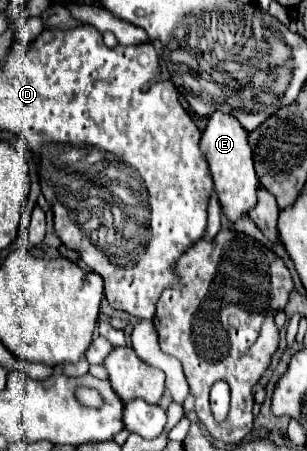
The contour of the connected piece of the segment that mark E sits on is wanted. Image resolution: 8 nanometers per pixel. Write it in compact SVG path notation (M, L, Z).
M214 112L208 120L206 130L202 132L200 150L208 162L208 170L214 180L214 190L220 200L220 208L224 216L230 222L236 222L240 216L248 214L256 204L256 192L258 192L258 176L254 172L252 164L252 150L248 146L248 134L244 128L240 128L240 122L234 120L234 116Z

